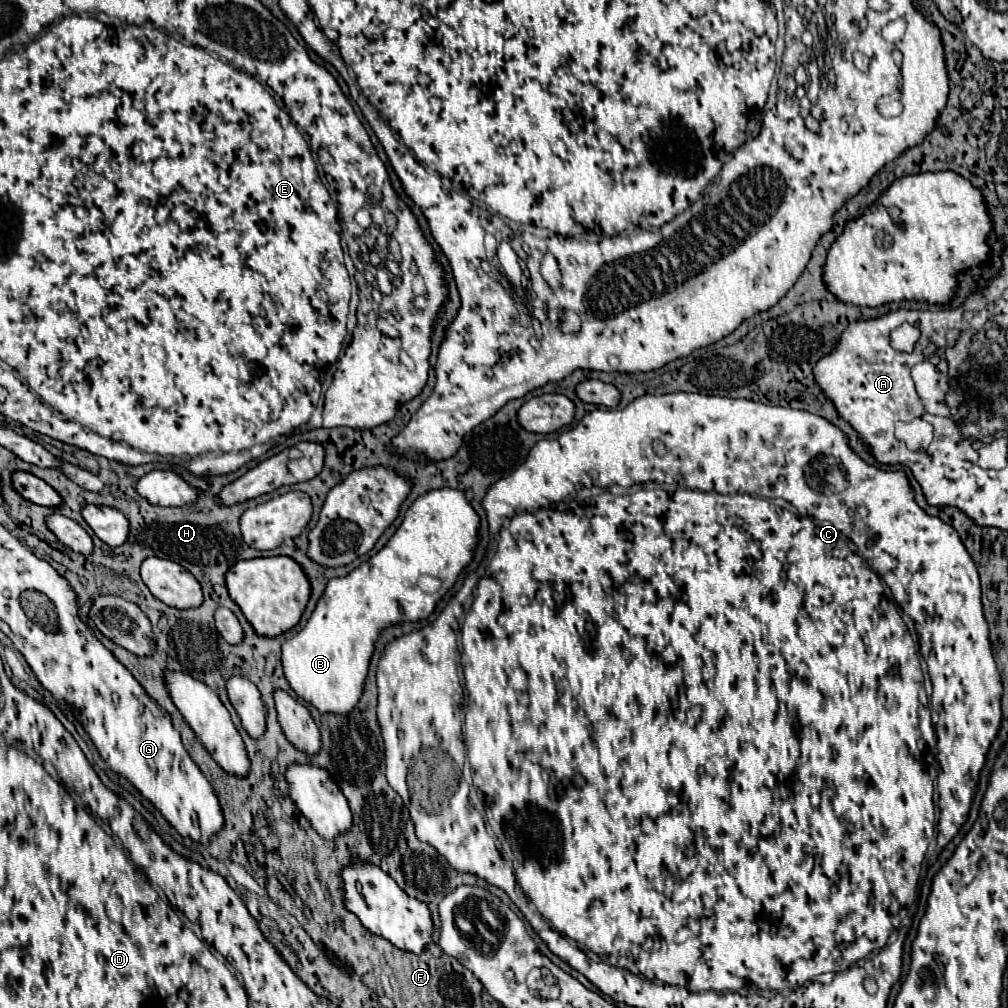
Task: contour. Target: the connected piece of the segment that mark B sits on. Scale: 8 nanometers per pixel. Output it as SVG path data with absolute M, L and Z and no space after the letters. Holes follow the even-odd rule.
M438 488L416 498L404 516L404 522L386 542L386 546L380 552L376 552L372 558L362 562L358 568L354 568L350 574L332 578L326 584L326 590L318 600L316 610L310 616L308 624L294 638L282 644L282 666L292 690L306 702L314 704L320 712L342 712L342 714L350 712L350 708L354 708L354 704L358 704L362 696L368 664L374 652L374 644L380 636L380 630L386 630L388 626L400 622L424 620L434 612L436 602L454 586L458 574L472 562L474 548L478 542L478 528L480 528L480 516L472 508L464 490ZM424 574L442 580L438 592L426 594L418 588L418 578Z

